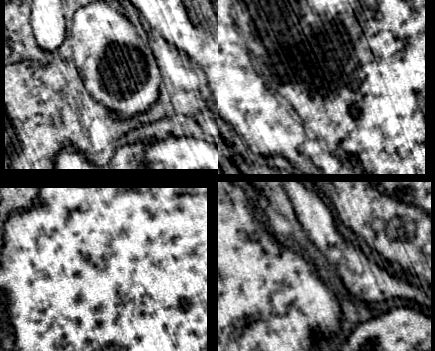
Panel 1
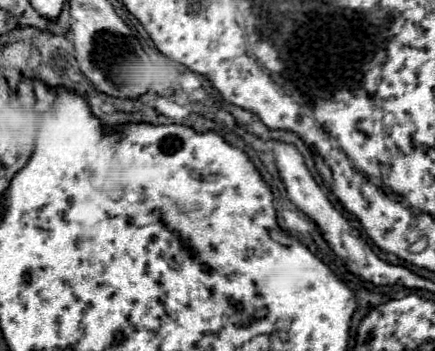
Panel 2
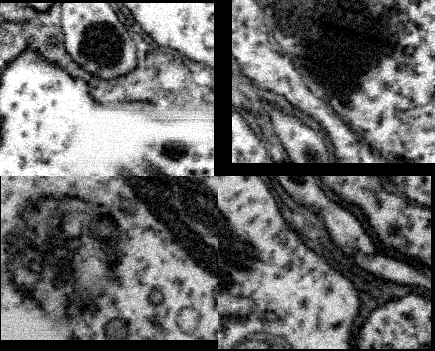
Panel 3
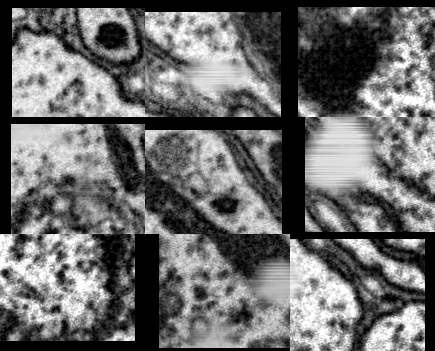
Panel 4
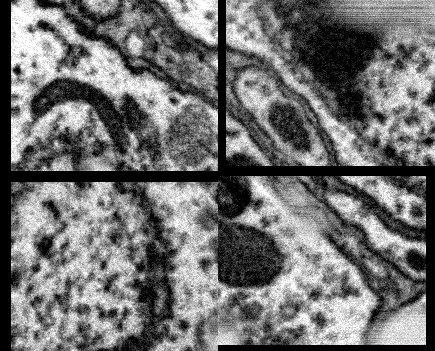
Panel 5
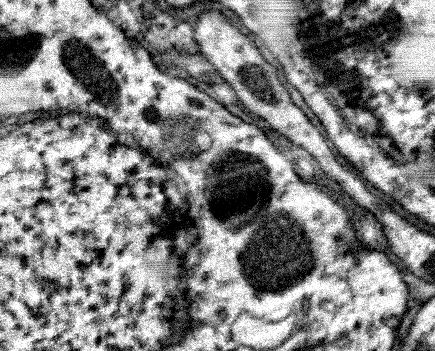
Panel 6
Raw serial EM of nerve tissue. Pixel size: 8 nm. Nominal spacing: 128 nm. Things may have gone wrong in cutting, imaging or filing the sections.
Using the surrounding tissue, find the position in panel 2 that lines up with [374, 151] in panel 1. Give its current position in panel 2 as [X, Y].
[379, 151]

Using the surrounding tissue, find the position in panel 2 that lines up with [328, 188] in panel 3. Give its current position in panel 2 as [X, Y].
[330, 188]

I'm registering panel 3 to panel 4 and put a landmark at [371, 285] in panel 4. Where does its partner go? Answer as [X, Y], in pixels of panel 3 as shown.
[378, 279]

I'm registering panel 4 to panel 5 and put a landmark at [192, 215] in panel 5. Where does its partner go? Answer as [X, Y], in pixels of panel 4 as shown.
[176, 222]

